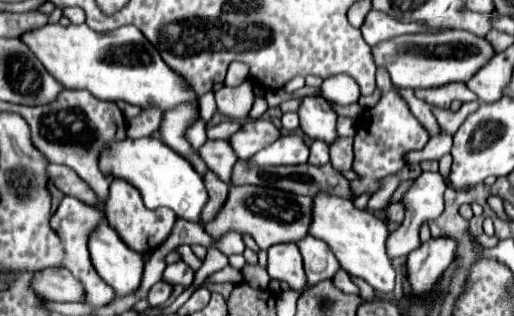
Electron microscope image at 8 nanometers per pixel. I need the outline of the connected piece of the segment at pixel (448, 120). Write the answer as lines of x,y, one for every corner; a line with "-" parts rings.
475,100
475,102
467,102
467,104
463,104
459,112
433,108
433,114
435,114
435,118
437,118
439,126
441,126
443,130
447,130
447,134
455,134
455,132
457,132
457,128
463,124
463,120
465,120
471,112
479,110
479,106
481,106
481,102
479,102
479,100

